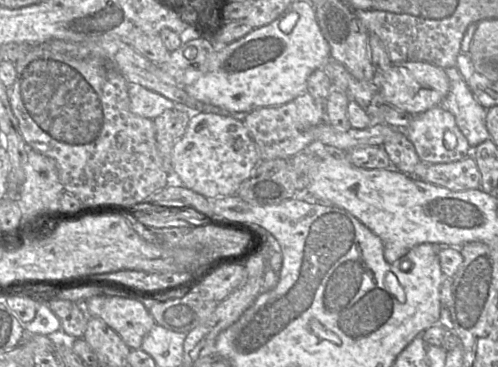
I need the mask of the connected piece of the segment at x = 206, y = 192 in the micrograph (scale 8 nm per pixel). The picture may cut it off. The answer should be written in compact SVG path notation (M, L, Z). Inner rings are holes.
M196 111L191 114L185 133L173 147L172 178L174 183L180 183L185 188L212 200L236 195L240 185L250 177L258 163L257 146L244 127L241 116Z

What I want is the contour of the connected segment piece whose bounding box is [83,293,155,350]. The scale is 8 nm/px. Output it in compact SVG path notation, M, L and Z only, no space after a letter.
M124 293L93 296L84 302L83 308L89 317L104 321L131 350L141 348L144 337L155 324L141 300Z

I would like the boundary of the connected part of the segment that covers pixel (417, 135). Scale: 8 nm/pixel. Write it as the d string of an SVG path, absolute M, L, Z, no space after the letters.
M440 105L414 115L404 133L414 146L419 160L430 164L457 162L471 156L473 150L456 125L454 116Z

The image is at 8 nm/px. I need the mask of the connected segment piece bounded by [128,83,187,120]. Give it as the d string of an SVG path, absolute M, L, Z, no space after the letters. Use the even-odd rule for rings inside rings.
M128 83L128 96L130 111L143 118L153 120L167 109L187 111L187 107L136 83Z

